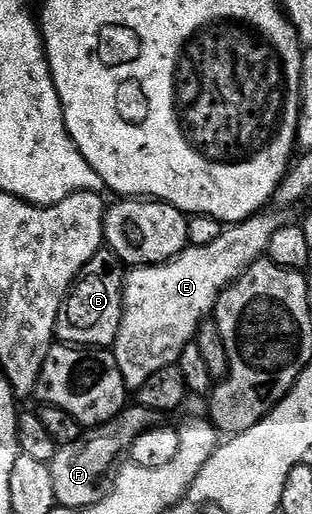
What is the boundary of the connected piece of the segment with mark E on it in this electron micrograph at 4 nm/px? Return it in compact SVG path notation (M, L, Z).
M260 211L245 222L232 224L224 228L219 238L208 246L191 245L181 255L177 255L166 265L154 267L135 267L126 274L123 295L123 318L119 334L113 346L117 367L125 379L128 390L134 391L161 367L178 362L181 351L195 340L199 326L214 314L219 295L232 284L234 278L240 277L254 261L260 260L269 247L269 239L285 224L285 217L279 211Z

